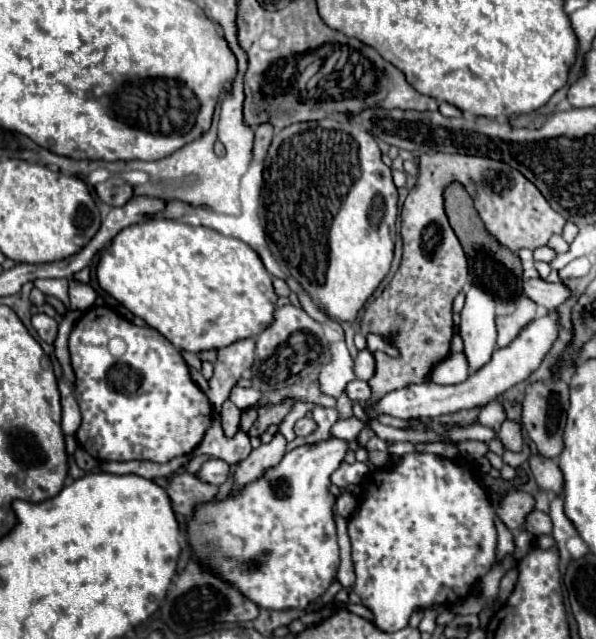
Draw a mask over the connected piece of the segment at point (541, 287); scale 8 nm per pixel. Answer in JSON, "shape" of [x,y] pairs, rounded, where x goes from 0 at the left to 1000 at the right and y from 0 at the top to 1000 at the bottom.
{"shape":[[[888,437],[878,443],[878,455],[884,465],[891,465],[901,477],[914,484],[931,484],[958,465],[958,452],[945,440],[921,443],[911,437]]]}

